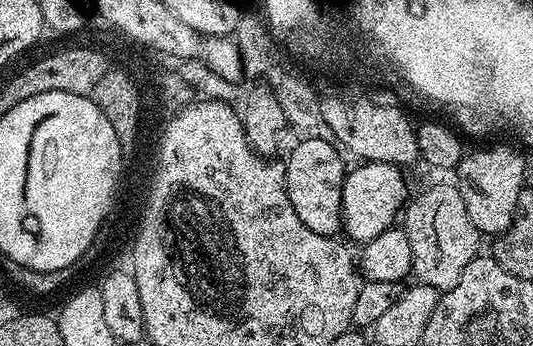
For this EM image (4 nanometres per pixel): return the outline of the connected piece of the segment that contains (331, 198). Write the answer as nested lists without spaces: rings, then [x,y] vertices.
[[[320,138],[299,139],[294,145],[290,157],[284,160],[292,210],[296,210],[296,218],[300,218],[308,230],[318,236],[337,237],[342,232],[342,183],[346,181],[348,171],[347,165],[342,165],[343,153]]]

